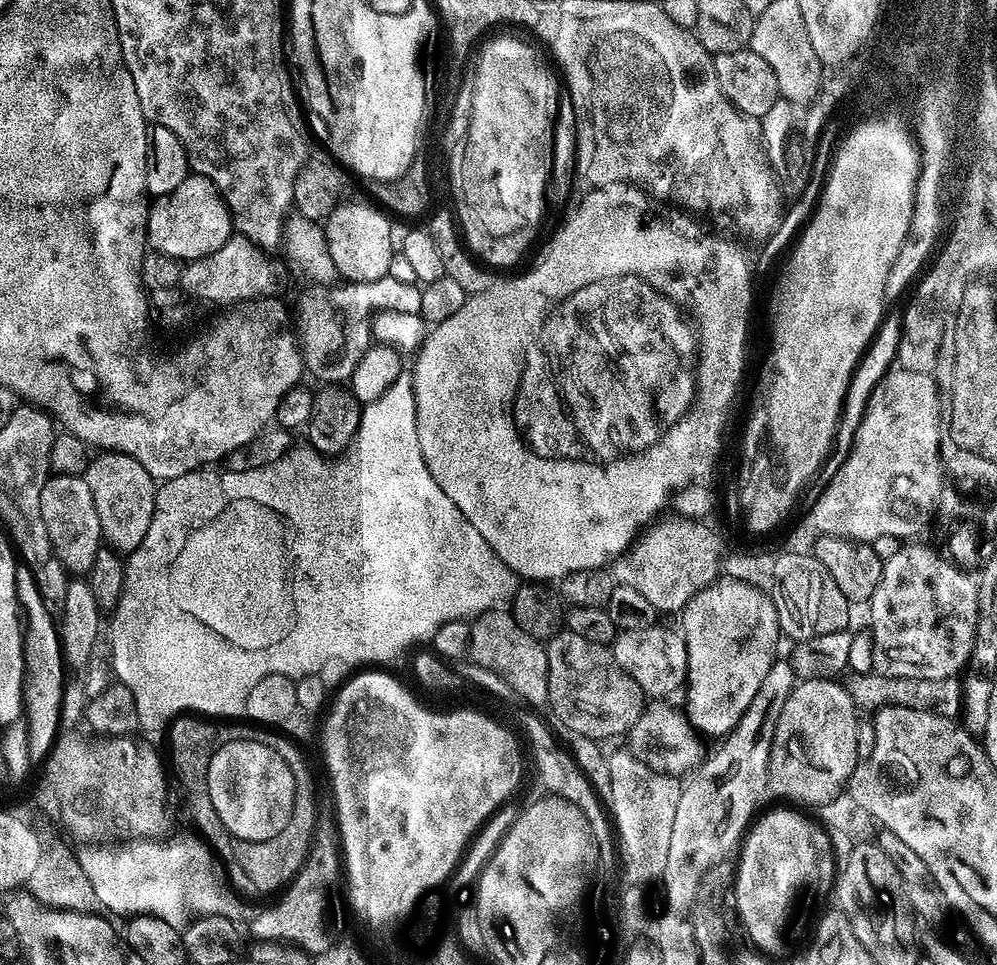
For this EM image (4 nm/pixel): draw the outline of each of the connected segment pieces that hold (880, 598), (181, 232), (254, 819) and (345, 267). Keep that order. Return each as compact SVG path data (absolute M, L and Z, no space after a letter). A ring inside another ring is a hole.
M922 544L901 545L897 554L884 561L878 590L870 601L874 638L873 669L880 676L894 678L950 678L959 677L969 667L976 641L978 626L978 598L980 590L975 579L966 575L947 557L943 558L932 548Z
M189 174L182 186L177 186L168 196L157 196L151 201L148 210L148 242L147 247L153 252L161 252L175 260L187 262L200 260L206 254L214 254L218 246L222 246L234 234L231 213L220 197L220 191L204 176Z
M254 739L226 742L210 758L208 797L229 836L236 840L274 838L292 813L294 775L269 744Z
M341 202L323 221L324 237L330 246L330 258L334 258L337 273L345 281L368 283L388 275L390 258L394 255L394 236L392 240L392 224L387 220L388 216L380 208L379 210L371 208L368 202L360 205Z

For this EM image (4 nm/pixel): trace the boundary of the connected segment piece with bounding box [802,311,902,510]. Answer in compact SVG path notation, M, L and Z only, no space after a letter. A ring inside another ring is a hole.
M889 311L881 319L880 326L876 329L876 335L872 337L872 343L864 349L860 363L856 365L856 369L852 372L852 380L848 383L848 392L844 395L844 406L840 409L840 423L836 426L836 435L832 441L832 447L828 449L828 458L821 464L818 471L804 483L802 504L804 504L805 509L811 510L814 502L822 494L822 490L826 490L826 486L830 486L830 478L834 478L834 474L838 474L842 462L846 462L856 437L856 431L862 422L866 406L870 402L870 396L874 394L874 388L896 364L898 342L902 338L902 316L899 311L891 312Z

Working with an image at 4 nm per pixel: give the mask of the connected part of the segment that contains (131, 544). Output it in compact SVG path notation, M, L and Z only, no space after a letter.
M105 451L89 459L86 479L90 494L94 494L94 510L98 510L98 522L107 547L121 554L138 550L142 538L146 538L146 530L150 530L150 518L154 518L157 481L153 480L146 466L134 462L130 454Z

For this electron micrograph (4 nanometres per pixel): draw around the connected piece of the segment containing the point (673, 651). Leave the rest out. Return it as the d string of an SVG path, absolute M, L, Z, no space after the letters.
M657 626L646 630L617 631L610 651L613 658L642 686L645 697L668 698L671 692L685 687L688 679L688 655L684 645L684 637L679 631L671 632L668 628Z

